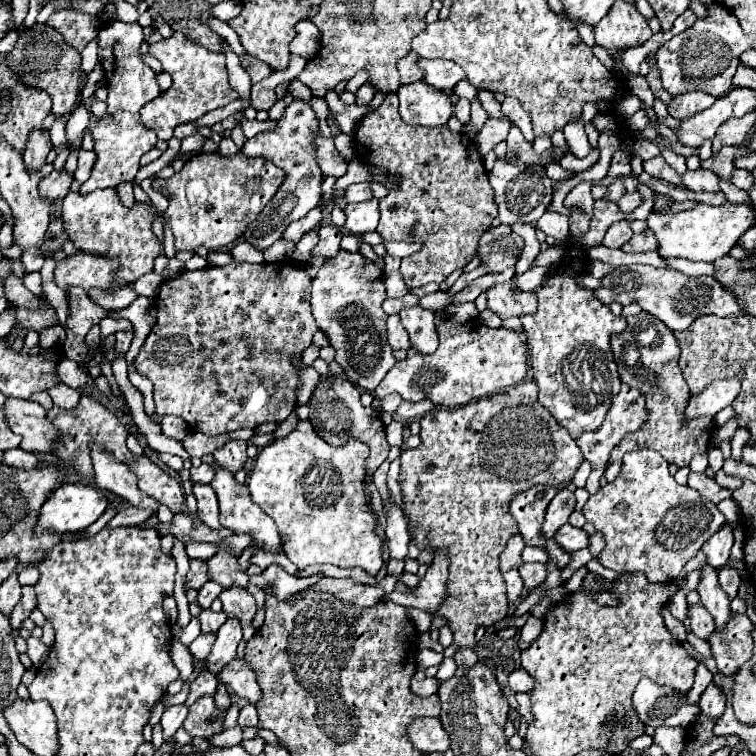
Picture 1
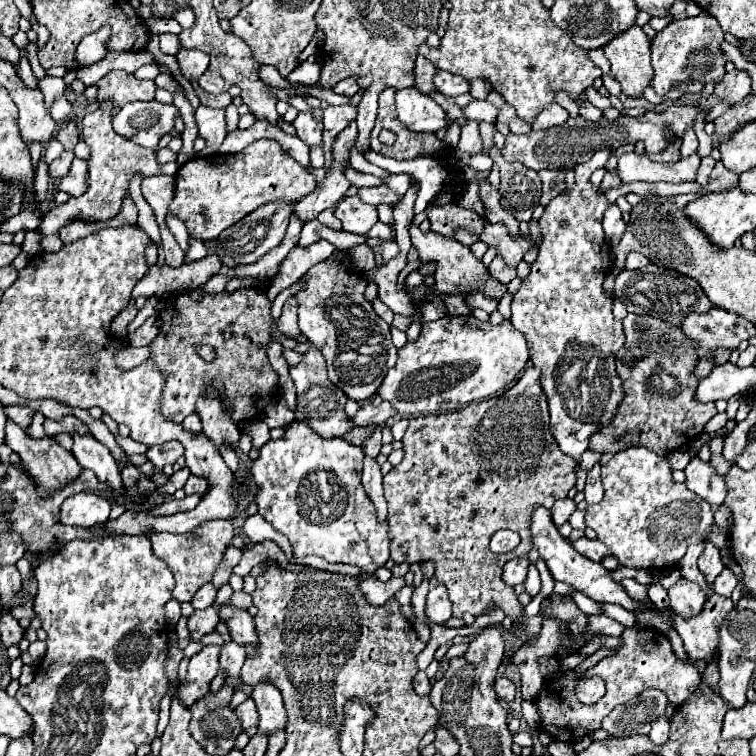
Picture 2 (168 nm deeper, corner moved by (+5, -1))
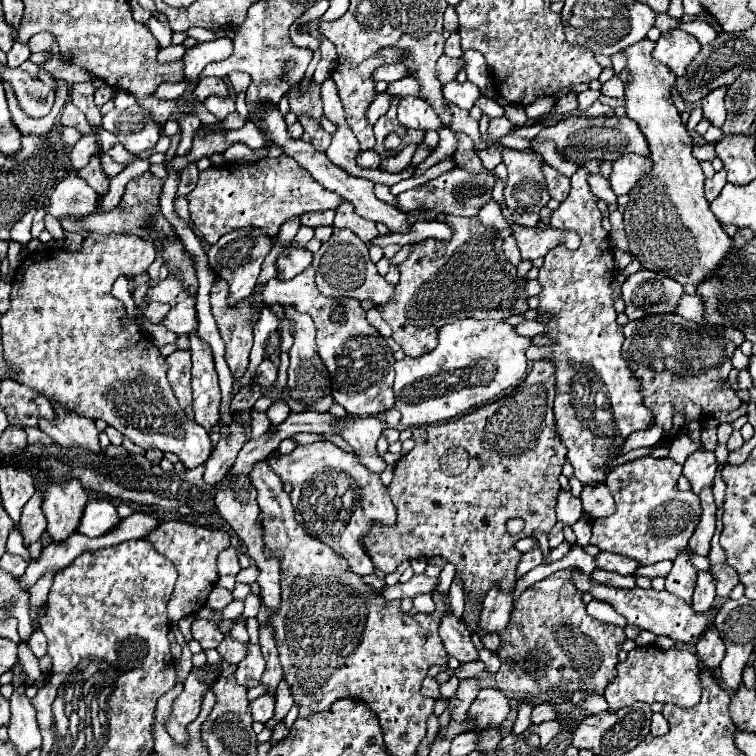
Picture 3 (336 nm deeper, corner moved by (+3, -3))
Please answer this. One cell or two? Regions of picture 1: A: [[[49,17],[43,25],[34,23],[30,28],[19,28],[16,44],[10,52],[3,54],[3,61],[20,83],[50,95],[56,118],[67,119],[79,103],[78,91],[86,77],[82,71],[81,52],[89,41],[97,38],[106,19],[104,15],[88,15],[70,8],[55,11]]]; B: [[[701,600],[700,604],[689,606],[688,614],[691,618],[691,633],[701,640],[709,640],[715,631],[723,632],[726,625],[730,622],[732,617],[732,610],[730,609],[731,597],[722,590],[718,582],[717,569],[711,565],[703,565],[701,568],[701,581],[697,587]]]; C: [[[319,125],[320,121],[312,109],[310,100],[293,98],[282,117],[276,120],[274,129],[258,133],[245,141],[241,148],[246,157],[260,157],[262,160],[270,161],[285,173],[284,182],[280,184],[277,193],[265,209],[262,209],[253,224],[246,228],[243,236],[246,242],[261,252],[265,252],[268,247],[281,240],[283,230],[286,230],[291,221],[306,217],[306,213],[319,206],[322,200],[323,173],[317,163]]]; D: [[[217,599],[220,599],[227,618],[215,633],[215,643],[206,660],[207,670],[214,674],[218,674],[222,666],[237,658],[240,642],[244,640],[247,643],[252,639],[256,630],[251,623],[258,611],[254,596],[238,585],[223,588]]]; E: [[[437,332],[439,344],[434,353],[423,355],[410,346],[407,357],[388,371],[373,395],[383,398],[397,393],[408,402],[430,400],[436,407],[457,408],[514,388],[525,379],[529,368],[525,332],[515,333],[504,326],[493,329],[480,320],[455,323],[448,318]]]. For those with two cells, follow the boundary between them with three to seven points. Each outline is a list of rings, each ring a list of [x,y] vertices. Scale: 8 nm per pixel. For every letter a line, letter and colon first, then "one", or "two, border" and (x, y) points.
A: two, border (46, 24), (55, 28), (66, 41), (81, 51)
B: two, border (701, 603), (712, 617), (714, 626), (717, 629)
C: one
D: two, border (227, 616), (234, 616), (240, 621), (243, 639)
E: one

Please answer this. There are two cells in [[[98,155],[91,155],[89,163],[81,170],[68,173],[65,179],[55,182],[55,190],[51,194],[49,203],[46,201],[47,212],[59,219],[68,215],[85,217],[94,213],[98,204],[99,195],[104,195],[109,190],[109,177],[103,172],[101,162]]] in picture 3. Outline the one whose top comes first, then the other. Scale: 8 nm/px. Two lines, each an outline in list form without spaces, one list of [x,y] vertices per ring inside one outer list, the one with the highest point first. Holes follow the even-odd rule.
[[[99,154],[91,155],[89,163],[84,168],[81,168],[81,170],[76,171],[76,174],[79,174],[95,190],[96,194],[104,195],[109,190],[110,178],[103,172],[99,157]]]
[[[71,171],[65,179],[55,182],[55,190],[49,203],[46,201],[47,212],[59,219],[68,215],[85,217],[94,213],[100,194],[79,176]]]

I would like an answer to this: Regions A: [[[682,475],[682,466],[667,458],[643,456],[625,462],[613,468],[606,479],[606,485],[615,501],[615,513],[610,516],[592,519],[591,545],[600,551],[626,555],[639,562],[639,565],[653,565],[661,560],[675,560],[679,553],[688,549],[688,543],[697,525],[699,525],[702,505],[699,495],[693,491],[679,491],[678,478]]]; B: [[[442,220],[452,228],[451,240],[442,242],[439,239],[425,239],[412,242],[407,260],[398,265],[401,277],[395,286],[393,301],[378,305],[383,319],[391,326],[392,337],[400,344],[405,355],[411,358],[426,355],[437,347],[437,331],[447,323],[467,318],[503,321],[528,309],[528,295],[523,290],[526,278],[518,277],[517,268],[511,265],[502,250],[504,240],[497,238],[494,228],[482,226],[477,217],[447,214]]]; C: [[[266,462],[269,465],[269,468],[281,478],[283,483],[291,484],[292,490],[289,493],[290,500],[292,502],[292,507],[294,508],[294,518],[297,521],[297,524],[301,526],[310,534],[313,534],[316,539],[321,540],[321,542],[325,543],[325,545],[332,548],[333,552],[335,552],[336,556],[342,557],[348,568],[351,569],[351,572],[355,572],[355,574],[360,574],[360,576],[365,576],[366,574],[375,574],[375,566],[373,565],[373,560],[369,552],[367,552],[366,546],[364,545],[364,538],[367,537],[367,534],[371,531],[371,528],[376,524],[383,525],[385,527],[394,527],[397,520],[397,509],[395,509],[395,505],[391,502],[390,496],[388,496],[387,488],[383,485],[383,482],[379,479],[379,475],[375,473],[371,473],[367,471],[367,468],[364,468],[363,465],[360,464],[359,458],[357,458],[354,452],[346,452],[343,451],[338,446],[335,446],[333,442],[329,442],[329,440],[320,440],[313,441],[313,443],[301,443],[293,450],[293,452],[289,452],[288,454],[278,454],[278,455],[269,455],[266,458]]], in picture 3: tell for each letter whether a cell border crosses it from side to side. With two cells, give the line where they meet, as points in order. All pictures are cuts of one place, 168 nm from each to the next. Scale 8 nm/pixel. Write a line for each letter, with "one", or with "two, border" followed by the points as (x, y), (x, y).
A: one
B: one
C: one

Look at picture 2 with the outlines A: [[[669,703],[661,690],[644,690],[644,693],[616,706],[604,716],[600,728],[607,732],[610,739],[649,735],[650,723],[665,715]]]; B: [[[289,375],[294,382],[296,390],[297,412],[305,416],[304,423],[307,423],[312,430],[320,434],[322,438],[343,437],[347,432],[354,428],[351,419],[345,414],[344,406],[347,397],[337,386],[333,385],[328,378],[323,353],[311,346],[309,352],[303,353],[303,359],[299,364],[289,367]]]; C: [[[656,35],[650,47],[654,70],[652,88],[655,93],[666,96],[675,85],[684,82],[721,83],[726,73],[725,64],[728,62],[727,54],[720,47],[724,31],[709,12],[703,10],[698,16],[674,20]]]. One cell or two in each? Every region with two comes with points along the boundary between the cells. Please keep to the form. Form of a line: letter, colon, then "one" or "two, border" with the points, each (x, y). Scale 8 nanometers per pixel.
A: one
B: one
C: one

